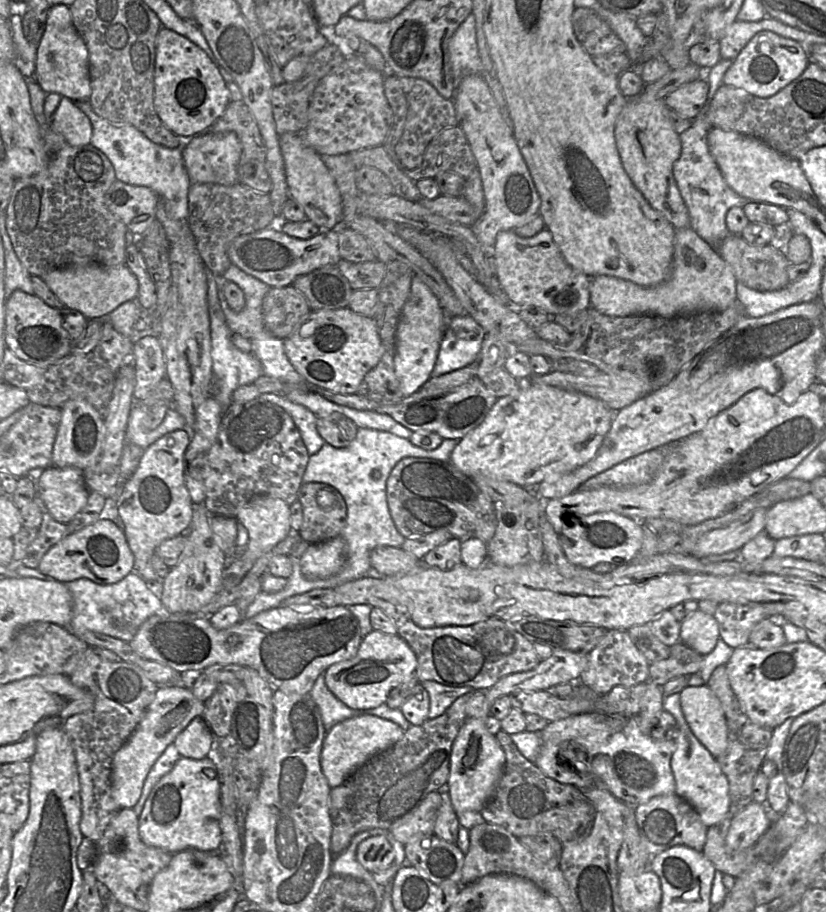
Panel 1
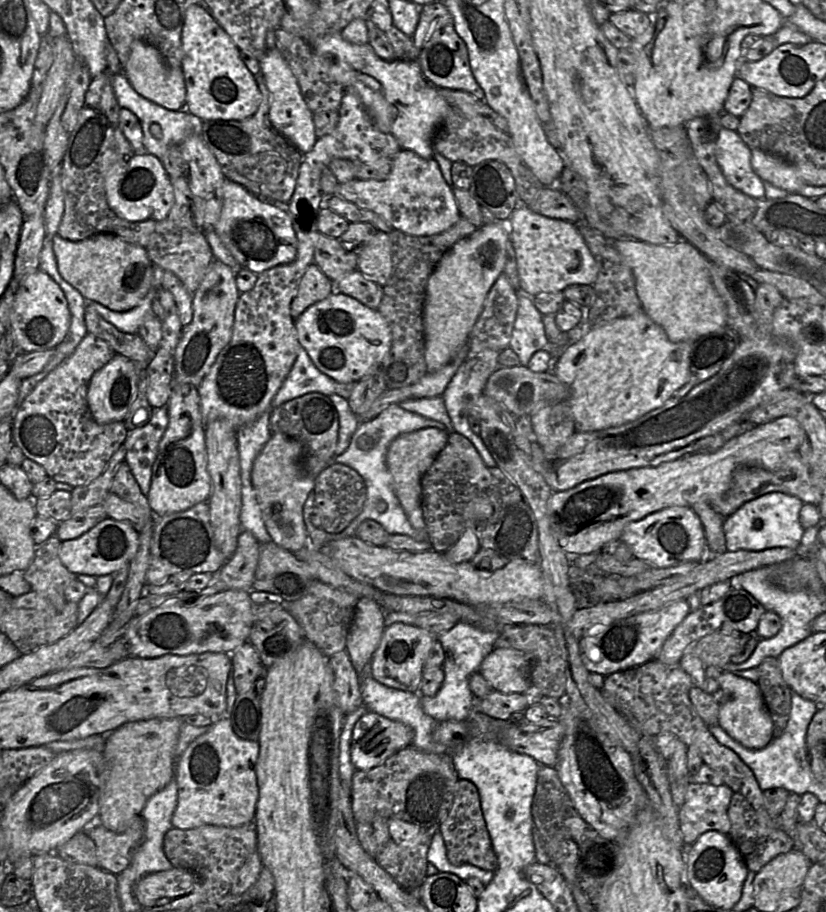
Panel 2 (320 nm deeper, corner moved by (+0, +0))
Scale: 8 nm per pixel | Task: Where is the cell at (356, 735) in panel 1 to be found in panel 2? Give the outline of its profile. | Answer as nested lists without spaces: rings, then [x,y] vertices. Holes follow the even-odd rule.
[[[368,712],[355,724],[350,745],[356,771],[369,771],[399,750],[412,745],[414,731],[408,725]]]

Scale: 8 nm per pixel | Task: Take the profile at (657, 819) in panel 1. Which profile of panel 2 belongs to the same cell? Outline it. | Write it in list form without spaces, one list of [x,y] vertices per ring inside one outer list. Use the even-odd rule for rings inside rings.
[[[689,784],[685,801],[678,810],[680,830],[686,846],[708,831],[728,835],[728,808],[734,792],[726,785]]]

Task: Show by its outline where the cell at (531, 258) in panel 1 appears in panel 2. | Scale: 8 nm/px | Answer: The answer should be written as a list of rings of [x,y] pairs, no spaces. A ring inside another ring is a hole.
[[[519,204],[507,221],[517,261],[520,287],[530,296],[563,291],[570,285],[593,285],[599,273],[597,263],[576,226],[550,218]]]

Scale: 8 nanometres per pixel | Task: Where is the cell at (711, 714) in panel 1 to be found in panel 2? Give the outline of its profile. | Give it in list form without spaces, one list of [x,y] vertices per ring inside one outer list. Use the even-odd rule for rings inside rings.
[[[723,671],[718,678],[720,689],[713,695],[721,703],[718,726],[744,747],[751,750],[765,748],[773,741],[773,721],[757,683]]]

